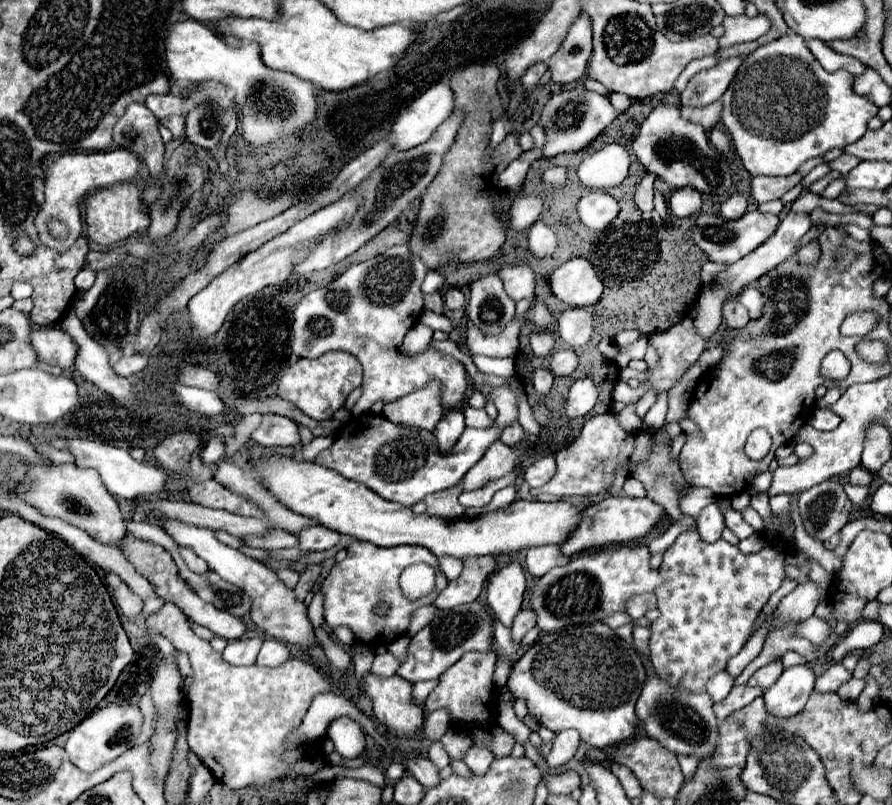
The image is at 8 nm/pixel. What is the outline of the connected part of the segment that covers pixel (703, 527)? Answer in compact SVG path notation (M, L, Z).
M716 503L708 505L702 509L702 513L696 519L698 525L698 533L706 543L714 543L716 539L720 539L722 531L726 529L724 525L724 515L720 511L720 507Z

